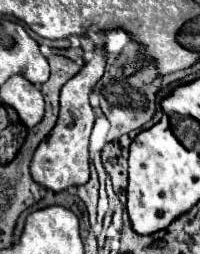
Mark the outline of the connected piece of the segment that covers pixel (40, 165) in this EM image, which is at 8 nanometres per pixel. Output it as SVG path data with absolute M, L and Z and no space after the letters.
M96 46L88 62L82 66L82 70L64 84L62 94L60 94L60 114L56 126L50 130L50 134L40 142L38 150L34 152L34 160L30 164L32 178L54 192L66 190L70 186L80 186L86 184L90 178L90 154L88 154L88 144L90 144L90 132L94 124L94 114L90 108L90 94L96 86L96 82L102 78L104 68L106 68L106 48Z

